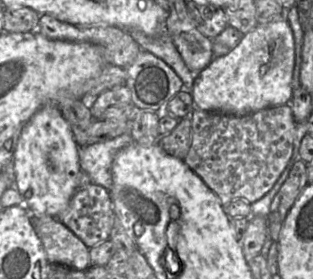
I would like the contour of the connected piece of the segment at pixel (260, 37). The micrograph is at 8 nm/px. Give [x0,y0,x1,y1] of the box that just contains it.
[192,18,295,116]

